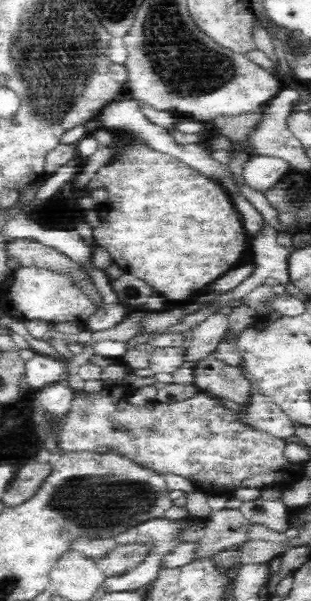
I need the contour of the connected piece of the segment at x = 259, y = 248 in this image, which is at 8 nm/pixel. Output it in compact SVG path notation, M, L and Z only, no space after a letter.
M271 227L263 238L249 242L253 248L254 259L258 261L257 271L255 275L229 295L225 295L221 300L218 300L215 305L226 303L232 300L240 300L256 289L265 284L267 278L273 278L279 285L289 287L291 279L289 274L289 261L292 257L293 248L281 247L275 242L275 232Z

